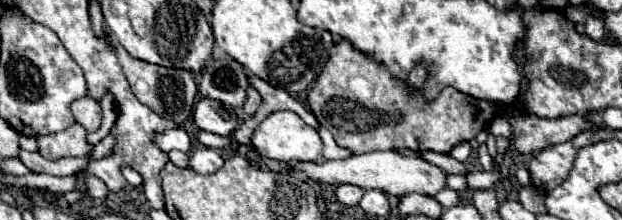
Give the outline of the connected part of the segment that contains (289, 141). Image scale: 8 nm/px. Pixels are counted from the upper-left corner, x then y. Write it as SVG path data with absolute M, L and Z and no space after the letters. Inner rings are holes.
M276 111L270 113L252 133L250 137L252 145L262 157L276 159L280 163L290 163L290 161L318 161L322 155L322 139L320 135L306 125L296 113L292 111Z

